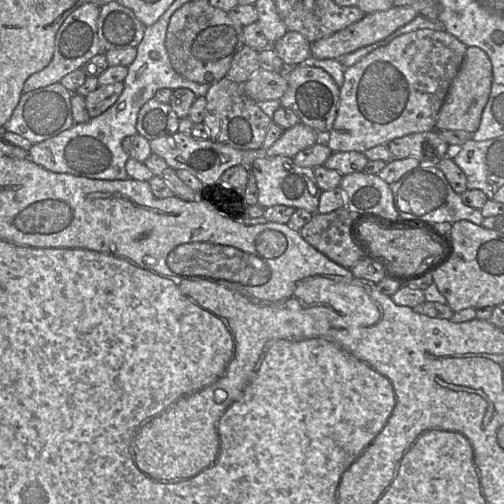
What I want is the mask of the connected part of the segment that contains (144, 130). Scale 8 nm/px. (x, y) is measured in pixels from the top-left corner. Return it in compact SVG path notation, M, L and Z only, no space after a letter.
M150 99L138 113L136 128L146 140L172 135L179 130L180 119L169 104Z

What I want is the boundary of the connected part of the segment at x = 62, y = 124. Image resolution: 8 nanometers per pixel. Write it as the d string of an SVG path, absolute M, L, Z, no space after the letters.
M61 83L23 93L4 128L6 131L19 134L32 144L52 138L75 125L71 109L71 96L72 92Z

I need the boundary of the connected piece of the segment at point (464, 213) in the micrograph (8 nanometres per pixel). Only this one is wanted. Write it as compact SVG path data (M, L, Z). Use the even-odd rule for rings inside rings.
M419 166L390 186L396 209L402 218L420 218L434 224L467 220L481 225L484 220L481 210L465 205L460 195L452 189L443 172L435 166Z

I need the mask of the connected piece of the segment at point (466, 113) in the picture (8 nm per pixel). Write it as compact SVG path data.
M467 47L457 76L452 82L444 103L438 113L435 128L442 130L464 130L474 133L479 128L483 110L489 99L493 80L493 67L489 56L478 47Z

